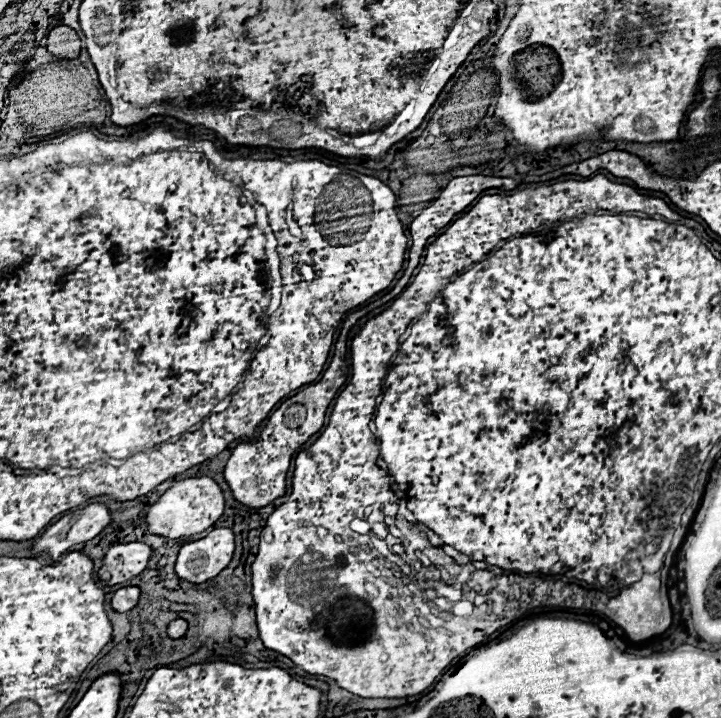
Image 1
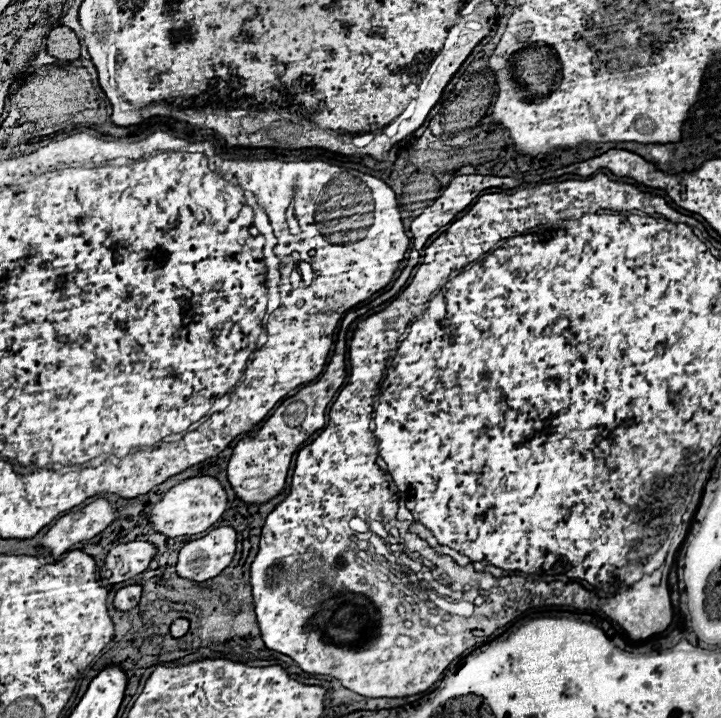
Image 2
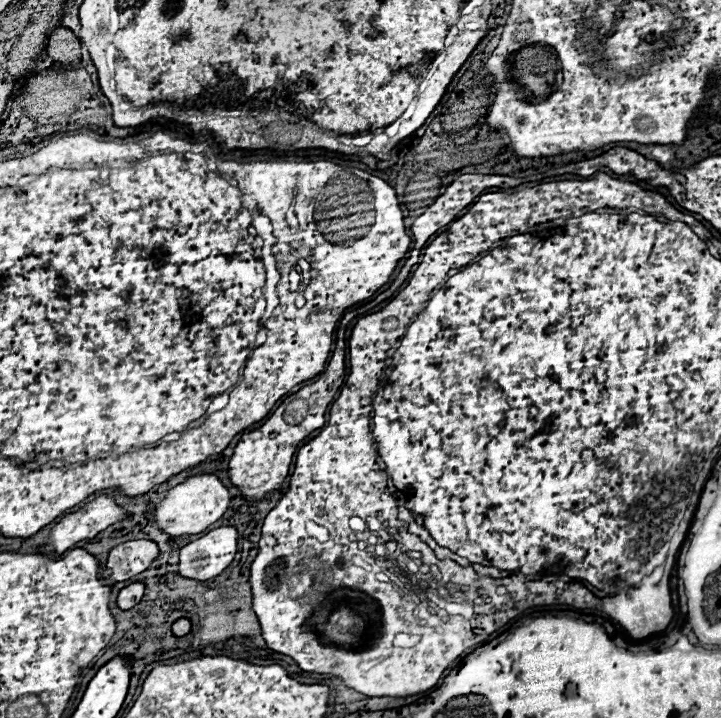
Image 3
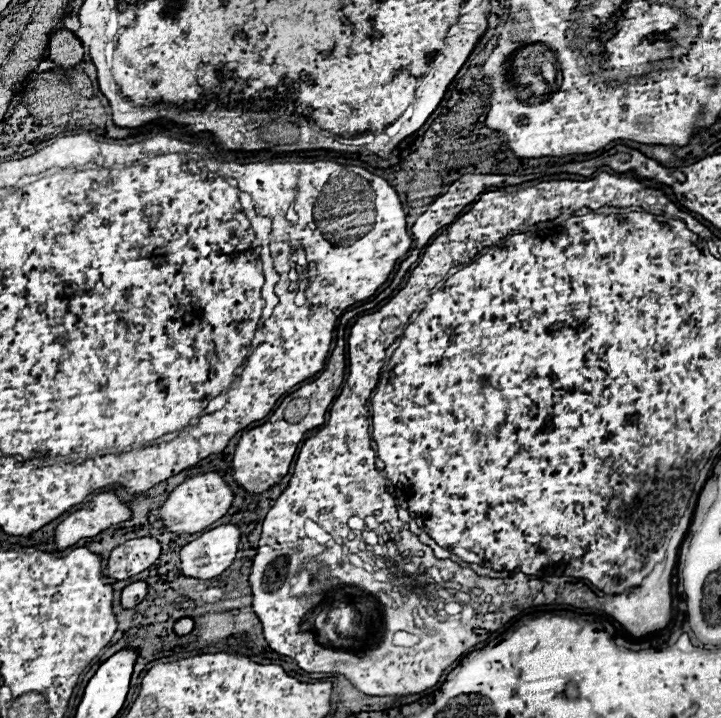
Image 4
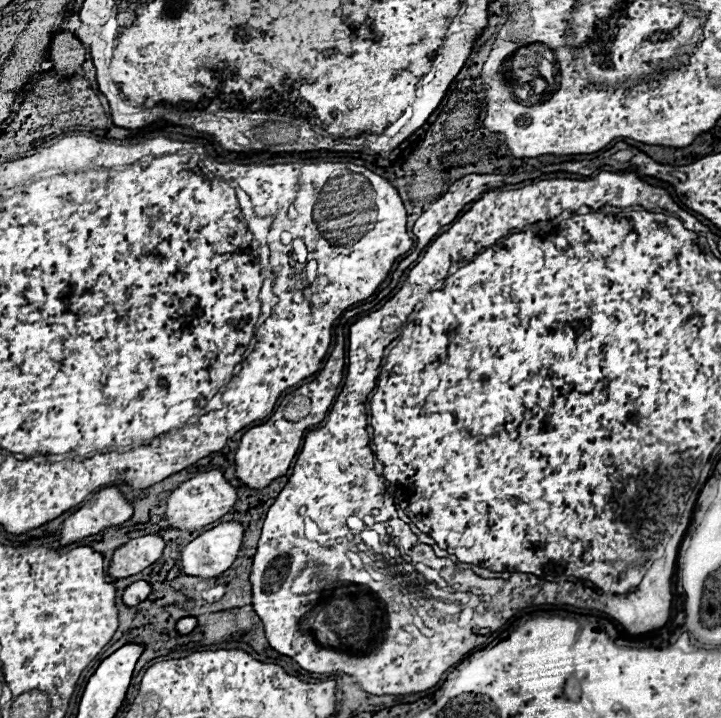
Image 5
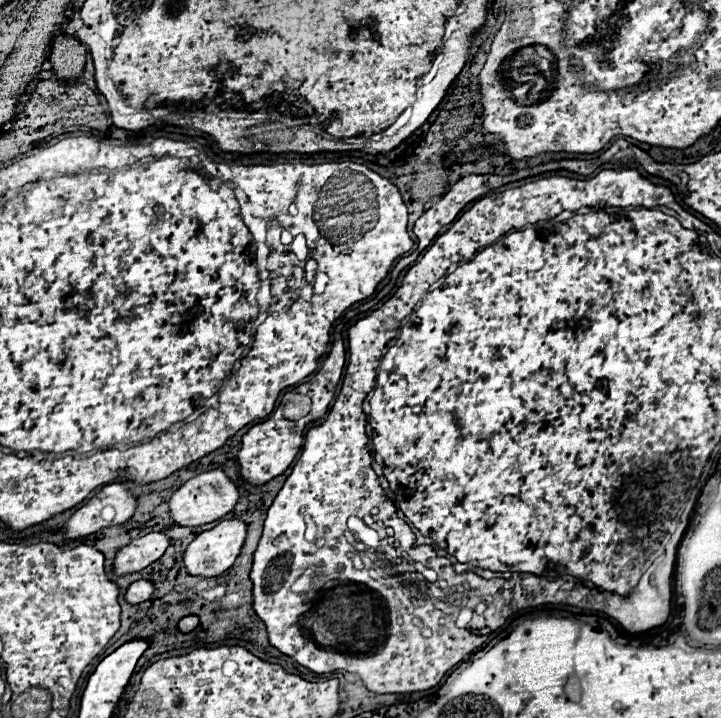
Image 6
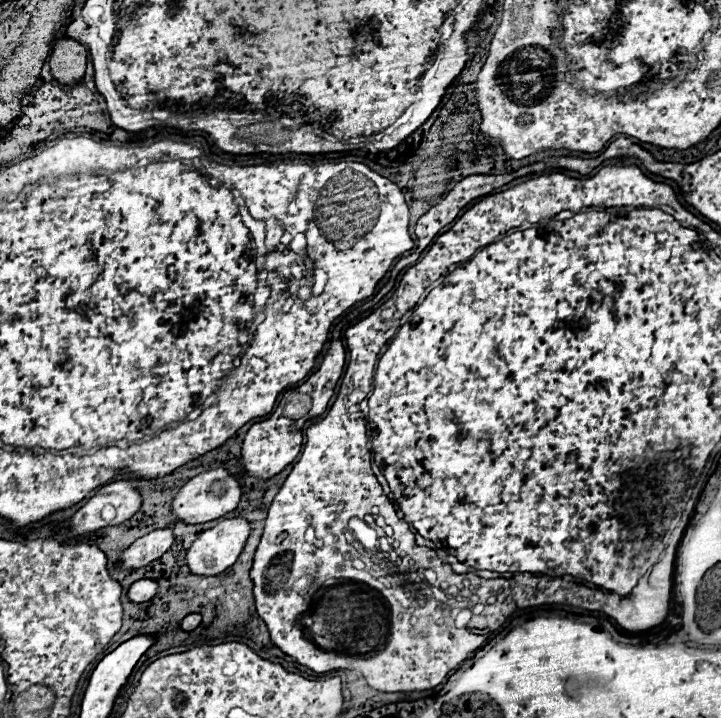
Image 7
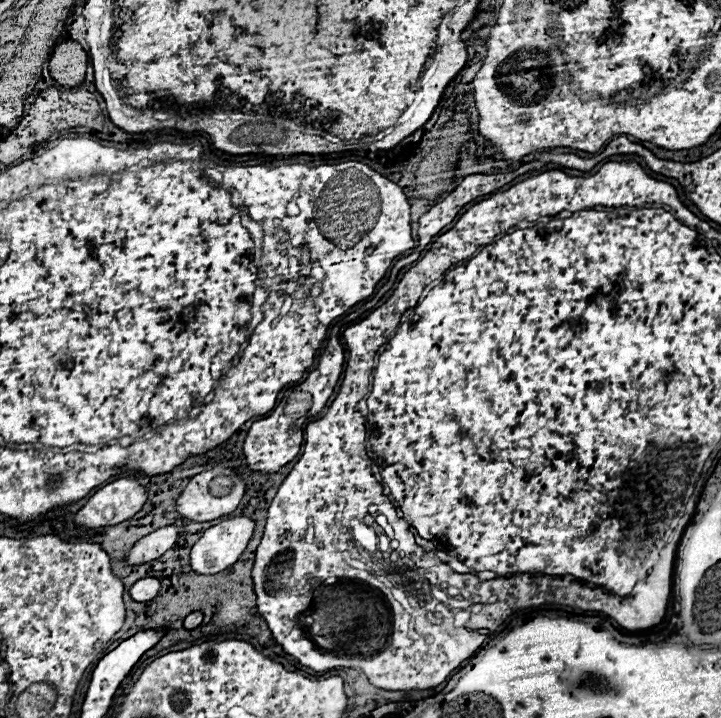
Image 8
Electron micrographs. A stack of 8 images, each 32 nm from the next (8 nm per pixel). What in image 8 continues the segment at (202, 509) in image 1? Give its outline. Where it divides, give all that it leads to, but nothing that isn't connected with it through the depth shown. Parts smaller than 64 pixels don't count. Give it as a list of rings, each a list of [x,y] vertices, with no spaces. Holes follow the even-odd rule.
[[[216,466],[212,470],[196,474],[176,498],[176,512],[192,522],[208,522],[234,512],[244,494],[244,482],[240,478],[234,476],[234,484],[230,488],[230,494],[226,496],[212,496],[208,490],[210,480],[214,480],[216,476],[230,476],[230,474],[232,470],[224,466]]]

